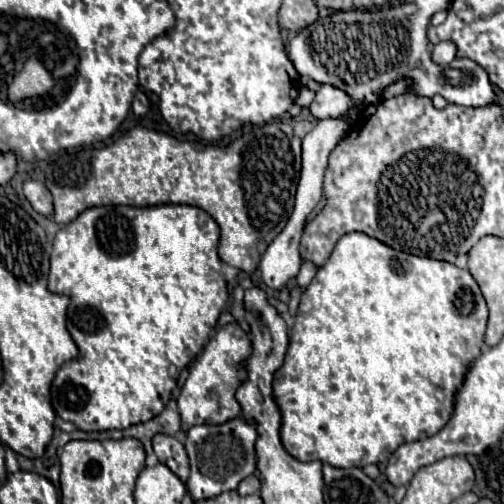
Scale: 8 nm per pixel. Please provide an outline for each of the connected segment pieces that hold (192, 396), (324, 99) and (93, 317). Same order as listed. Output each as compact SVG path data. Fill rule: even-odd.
M227 324L217 328L217 332L207 342L199 360L191 366L189 378L181 388L177 400L183 430L197 424L223 424L241 414L241 404L235 398L237 388L247 380L247 368L243 362L251 356L251 338L241 330L239 324Z
M321 86L315 94L315 100L309 106L309 112L313 118L323 120L323 118L331 118L331 116L339 116L349 108L351 98L345 92L339 92L337 88L331 86Z
M165 204L165 206L149 206L149 208L133 208L133 206L99 206L99 208L89 208L83 214L79 214L71 224L63 226L55 240L53 240L53 252L51 252L51 272L49 272L49 290L55 294L65 294L71 298L69 310L67 310L67 330L71 332L77 348L79 348L79 356L71 362L65 362L53 384L51 384L51 402L55 408L55 414L67 422L73 422L79 430L85 432L101 432L101 430L113 430L113 428L129 428L133 424L141 424L147 422L155 416L159 416L167 402L171 400L171 392L177 386L177 378L181 374L183 368L187 368L203 350L205 342L209 340L211 332L217 326L219 314L223 310L223 306L229 300L229 292L227 292L227 282L221 270L221 258L219 258L219 238L221 238L221 230L217 226L217 222L201 208L197 206L173 206L173 204Z

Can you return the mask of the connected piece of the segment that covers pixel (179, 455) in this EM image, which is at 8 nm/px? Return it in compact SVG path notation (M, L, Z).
M157 434L153 438L153 450L155 450L159 462L165 464L167 468L171 468L171 472L177 474L183 484L187 484L187 480L189 480L189 458L187 458L185 446L173 436Z

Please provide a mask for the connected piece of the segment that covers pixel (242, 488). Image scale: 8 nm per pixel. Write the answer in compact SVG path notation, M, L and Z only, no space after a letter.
M247 476L247 480L243 480L243 484L239 484L239 494L241 496L249 496L249 494L259 494L261 490L261 482L257 476Z

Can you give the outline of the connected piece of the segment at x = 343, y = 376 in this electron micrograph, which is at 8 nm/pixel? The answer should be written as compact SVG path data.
M351 232L343 236L337 242L327 264L317 270L317 276L301 296L295 326L291 330L285 364L275 374L273 380L273 394L283 414L281 442L285 450L303 462L321 460L335 468L363 468L367 464L377 464L377 466L385 464L391 452L395 452L395 448L399 448L401 444L435 436L449 422L455 408L455 394L459 392L473 362L481 356L485 328L487 328L487 304L469 270L461 270L449 262L441 262L433 258L419 258L405 252L397 254L393 248L379 244L379 240L371 236L363 236L361 232Z

